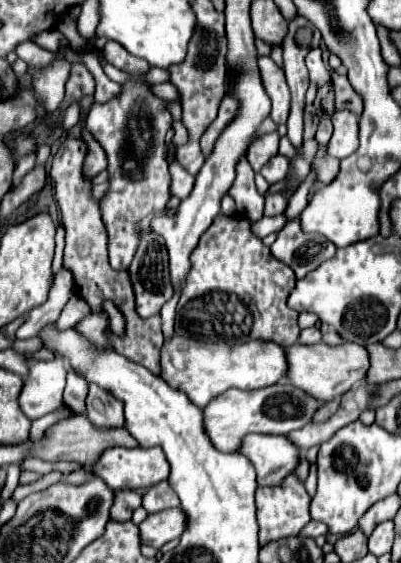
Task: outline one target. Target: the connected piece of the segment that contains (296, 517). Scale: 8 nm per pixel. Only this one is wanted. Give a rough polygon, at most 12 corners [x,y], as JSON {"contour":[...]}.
{"contour":[[297,474],[257,488],[259,544],[297,536],[311,520]]}

